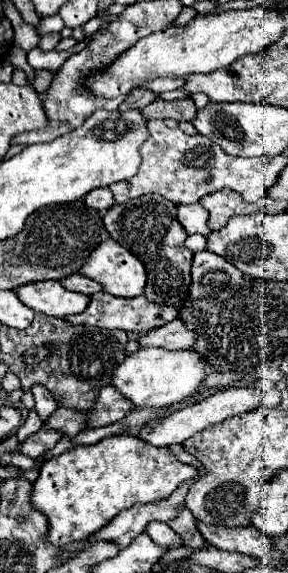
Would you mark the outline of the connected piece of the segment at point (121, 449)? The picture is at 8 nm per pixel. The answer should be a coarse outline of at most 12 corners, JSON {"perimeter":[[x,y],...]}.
{"perimeter":[[134,435],[46,461],[32,505],[64,547],[198,469]]}

